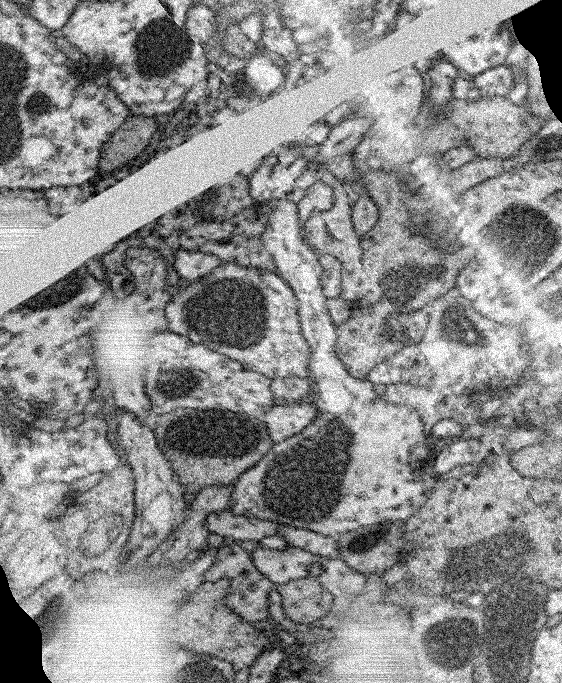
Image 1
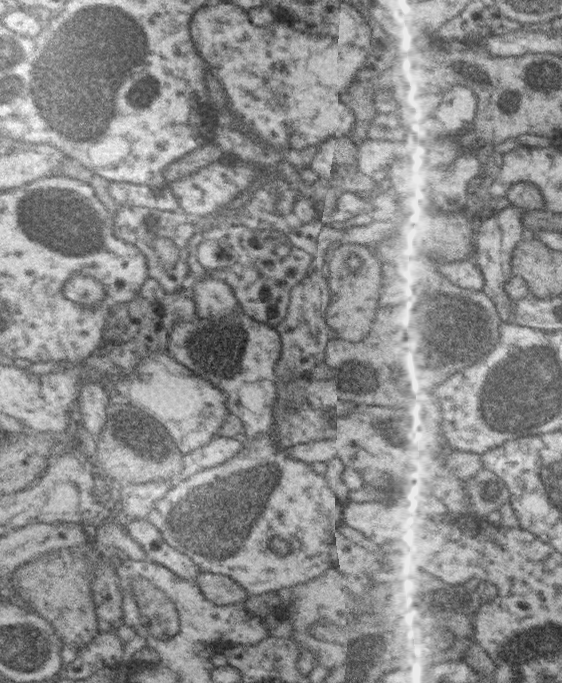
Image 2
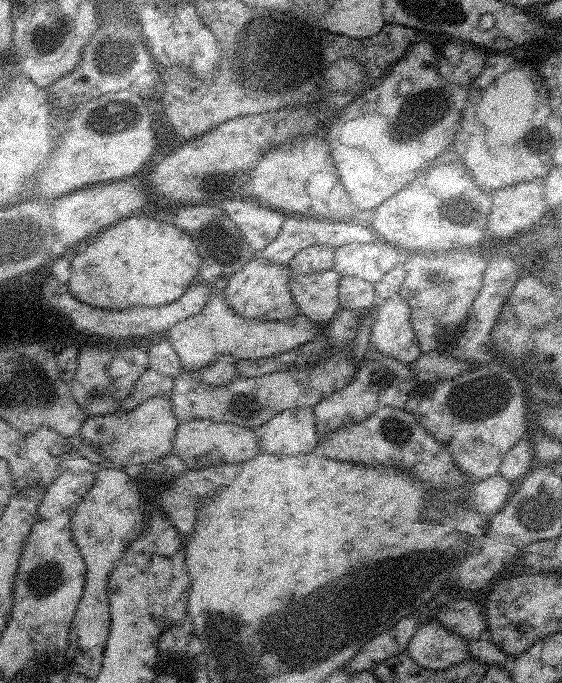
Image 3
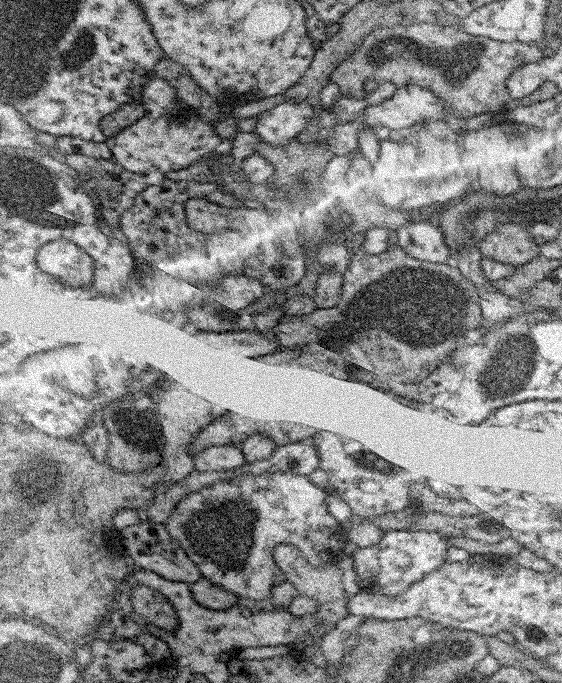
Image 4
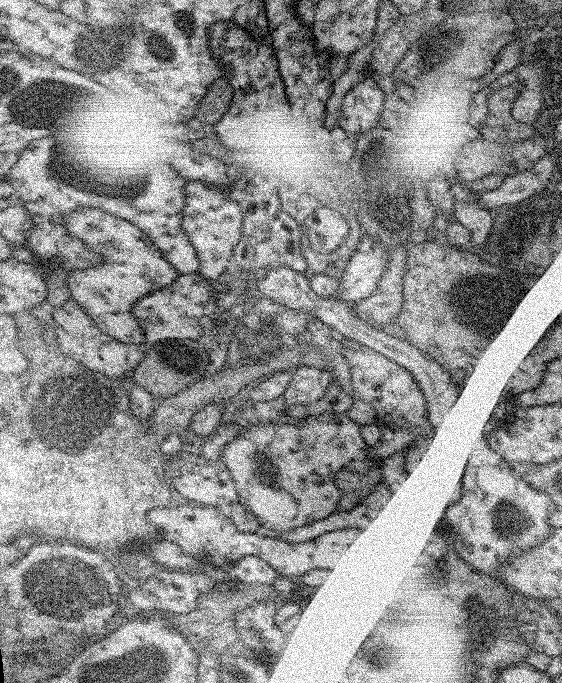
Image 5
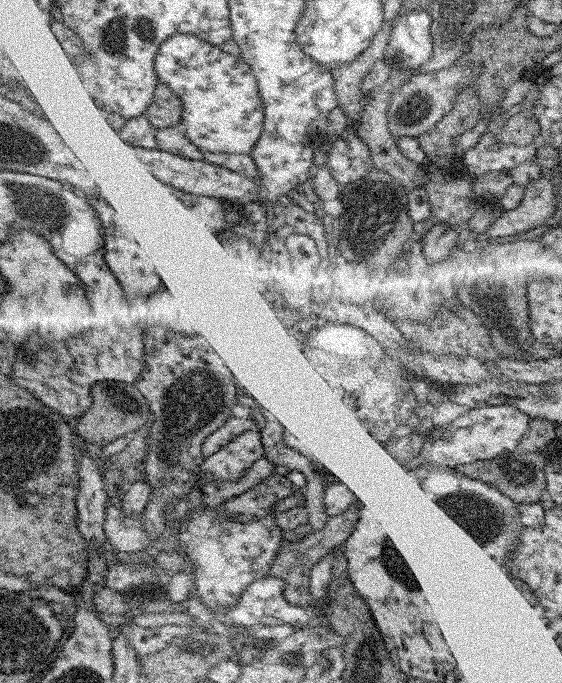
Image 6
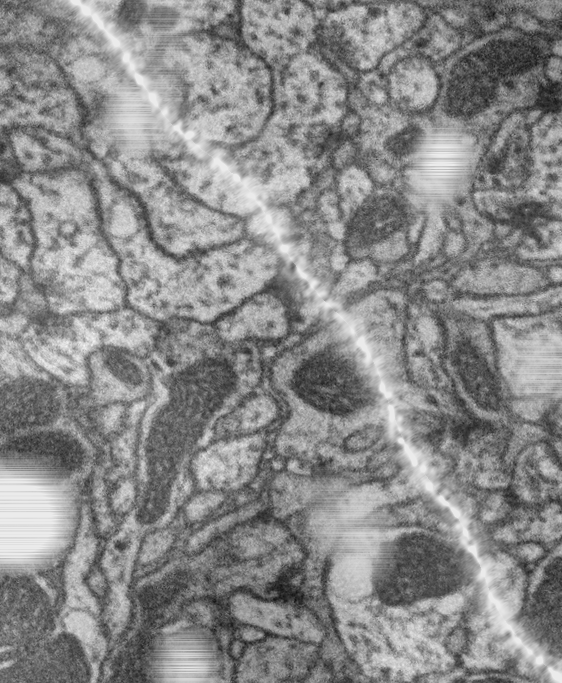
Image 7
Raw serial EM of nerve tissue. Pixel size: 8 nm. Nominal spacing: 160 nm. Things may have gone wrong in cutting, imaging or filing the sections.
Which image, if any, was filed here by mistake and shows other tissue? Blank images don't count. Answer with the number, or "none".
3

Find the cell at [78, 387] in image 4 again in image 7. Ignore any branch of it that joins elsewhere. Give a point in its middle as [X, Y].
[78, 274]

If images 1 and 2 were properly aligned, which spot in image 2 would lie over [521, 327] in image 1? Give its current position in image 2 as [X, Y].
[476, 454]

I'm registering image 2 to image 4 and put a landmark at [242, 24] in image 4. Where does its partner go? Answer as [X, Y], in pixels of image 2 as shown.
[308, 64]

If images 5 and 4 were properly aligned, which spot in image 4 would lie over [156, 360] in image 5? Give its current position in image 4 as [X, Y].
[116, 424]

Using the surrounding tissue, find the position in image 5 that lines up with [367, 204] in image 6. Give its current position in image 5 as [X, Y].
[385, 166]

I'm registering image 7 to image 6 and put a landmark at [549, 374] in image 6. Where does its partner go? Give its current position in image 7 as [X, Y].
[508, 408]

